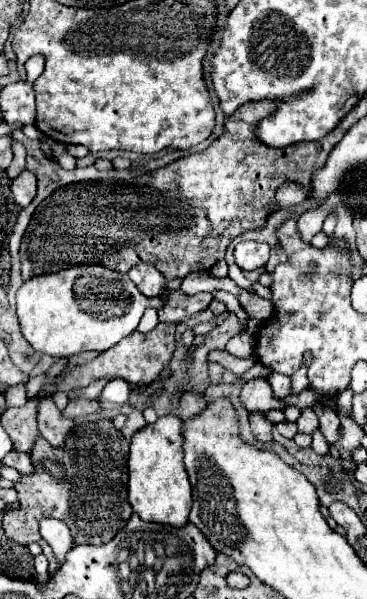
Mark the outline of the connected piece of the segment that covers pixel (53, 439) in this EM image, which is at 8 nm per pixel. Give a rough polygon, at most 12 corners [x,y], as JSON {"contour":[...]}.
{"contour":[[46,396],[38,408],[38,430],[52,446],[64,444],[74,420],[64,418]]}

